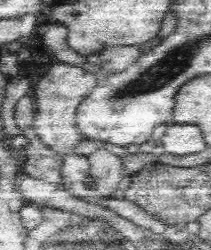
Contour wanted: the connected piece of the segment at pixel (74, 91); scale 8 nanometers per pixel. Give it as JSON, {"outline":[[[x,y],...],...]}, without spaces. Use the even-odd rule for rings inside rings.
{"outline":[[[52,61],[47,74],[40,79],[34,93],[36,95],[36,114],[30,128],[32,132],[54,151],[60,151],[63,155],[73,153],[74,145],[83,137],[76,130],[74,113],[81,99],[92,91],[95,86],[95,77],[91,72],[84,71],[81,67],[62,65]]]}

